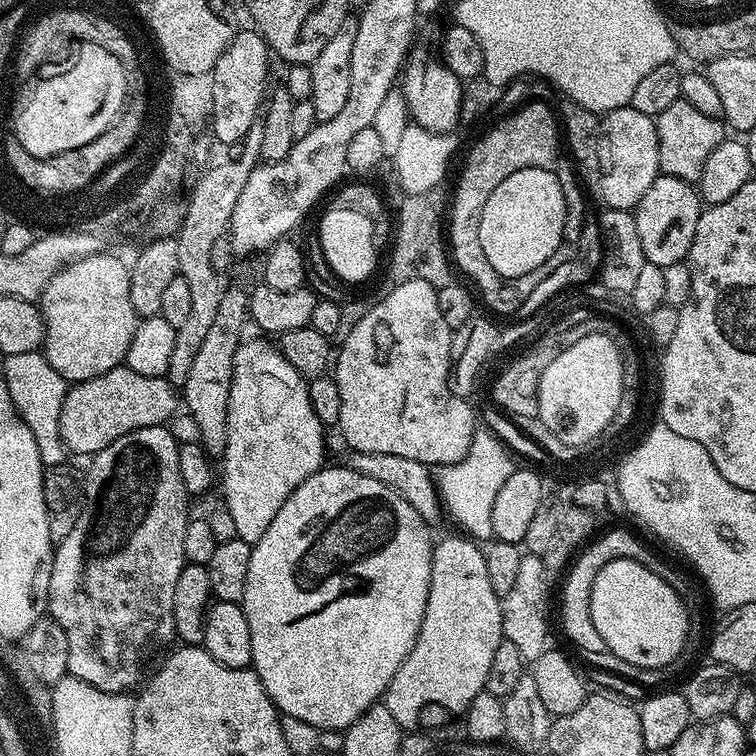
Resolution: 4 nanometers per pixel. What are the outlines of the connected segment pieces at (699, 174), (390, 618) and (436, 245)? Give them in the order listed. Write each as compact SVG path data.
M682 98L666 102L658 114L650 117L648 125L652 131L655 175L689 190L703 189L706 166L726 140L720 133L723 132L721 125L706 122L706 118Z
M333 463L332 467L322 470L322 474L314 474L314 478L302 482L302 486L298 486L298 490L294 490L294 494L290 494L282 506L278 506L274 522L270 522L262 542L254 546L254 554L250 558L250 578L246 582L246 594L242 601L246 626L250 626L251 667L260 680L266 698L285 720L302 722L318 733L346 733L362 722L366 714L381 707L390 682L394 682L402 662L410 658L410 650L414 650L418 642L418 630L422 626L422 614L426 610L426 598L430 590L434 551L432 537L405 500L393 494L371 470L364 469L363 472L362 469L360 466Z
M434 191L429 196L422 198L414 198L413 200L405 199L404 205L400 208L400 220L398 216L398 231L396 236L396 249L392 252L392 281L393 285L405 284L408 280L421 280L422 282L430 282L430 286L438 289L453 287L452 272L454 276L454 264L450 259L449 253L446 251L446 232L440 227L446 224L446 204L440 201L441 193Z

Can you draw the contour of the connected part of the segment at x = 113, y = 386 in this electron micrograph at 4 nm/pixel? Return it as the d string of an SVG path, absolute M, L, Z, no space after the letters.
M119 364L98 378L90 378L81 384L69 384L62 400L60 433L65 461L87 462L106 446L118 442L134 430L146 430L163 425L168 416L169 389L164 380L142 378L128 364Z

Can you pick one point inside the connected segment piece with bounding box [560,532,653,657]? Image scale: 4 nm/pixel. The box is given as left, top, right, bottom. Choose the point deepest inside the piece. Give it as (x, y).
(576, 617)

